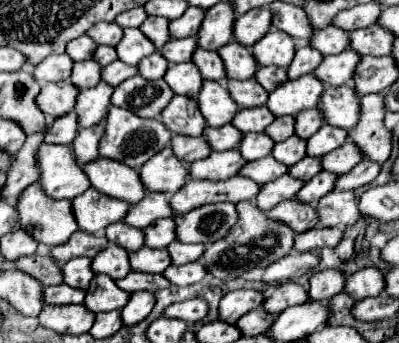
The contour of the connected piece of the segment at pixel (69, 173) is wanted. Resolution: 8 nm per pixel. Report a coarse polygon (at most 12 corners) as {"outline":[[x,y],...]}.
{"outline":[[70,145],[38,151],[42,189],[72,199],[90,187]]}

